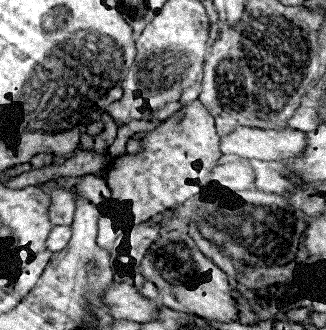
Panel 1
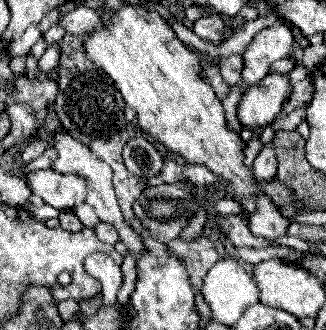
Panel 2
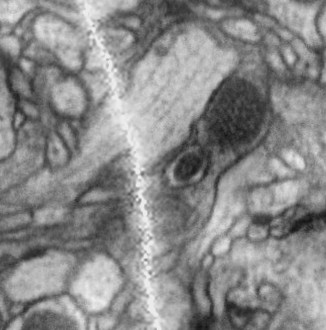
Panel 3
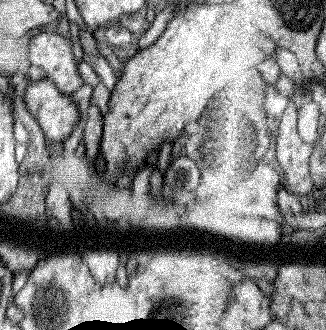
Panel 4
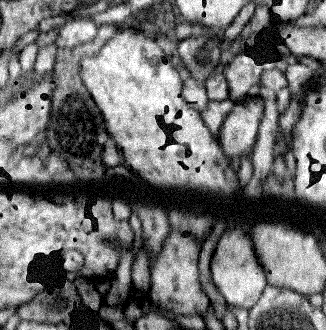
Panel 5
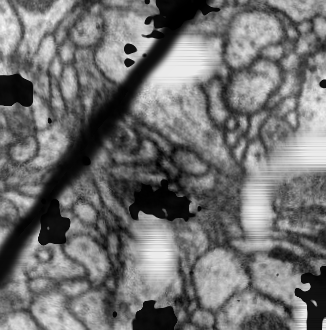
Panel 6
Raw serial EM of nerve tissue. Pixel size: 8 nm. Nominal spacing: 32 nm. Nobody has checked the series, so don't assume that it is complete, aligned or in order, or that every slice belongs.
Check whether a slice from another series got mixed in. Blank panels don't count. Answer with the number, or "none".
1

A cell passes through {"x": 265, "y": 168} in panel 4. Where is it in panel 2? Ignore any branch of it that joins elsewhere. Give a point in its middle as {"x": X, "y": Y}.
{"x": 73, "y": 157}

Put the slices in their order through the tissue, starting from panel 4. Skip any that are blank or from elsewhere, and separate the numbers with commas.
4, 6, 2, 3, 5

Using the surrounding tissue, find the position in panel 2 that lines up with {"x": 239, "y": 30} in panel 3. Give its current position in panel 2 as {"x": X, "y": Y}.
{"x": 89, "y": 20}

